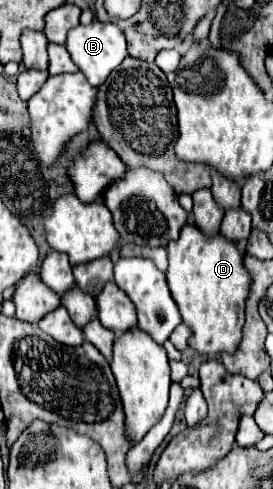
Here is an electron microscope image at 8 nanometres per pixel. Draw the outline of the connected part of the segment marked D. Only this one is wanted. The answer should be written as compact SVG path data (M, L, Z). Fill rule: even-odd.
M238 207L226 211L224 221L220 225L220 233L206 235L196 227L196 223L186 221L186 225L180 231L180 239L168 243L166 247L170 263L166 271L168 287L180 309L182 321L192 329L190 347L198 353L234 353L242 339L242 303L246 303L250 295L250 275L244 267L244 255L236 243L244 243L250 231L252 217L248 215L248 211L244 211L244 207Z

